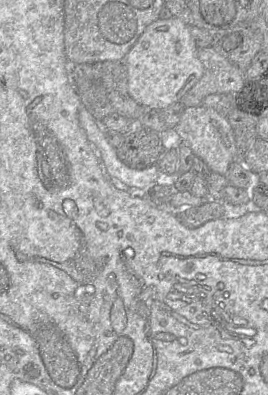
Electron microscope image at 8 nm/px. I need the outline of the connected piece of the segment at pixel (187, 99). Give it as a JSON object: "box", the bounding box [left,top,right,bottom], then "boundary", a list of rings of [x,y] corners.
{"box":[180,47,246,108],"boundary":[[[212,47],[198,48],[198,57],[203,64],[204,74],[181,98],[180,102],[185,108],[202,105],[204,98],[211,94],[236,94],[246,84],[244,71],[241,71]]]}

